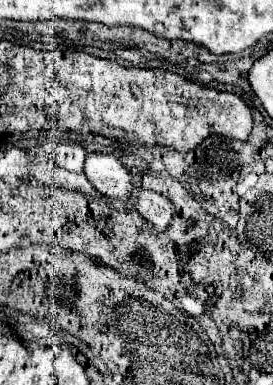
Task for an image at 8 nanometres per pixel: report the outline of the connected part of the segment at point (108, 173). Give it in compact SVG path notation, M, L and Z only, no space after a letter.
M89 154L85 160L85 176L103 196L127 198L135 194L127 168L111 154Z

